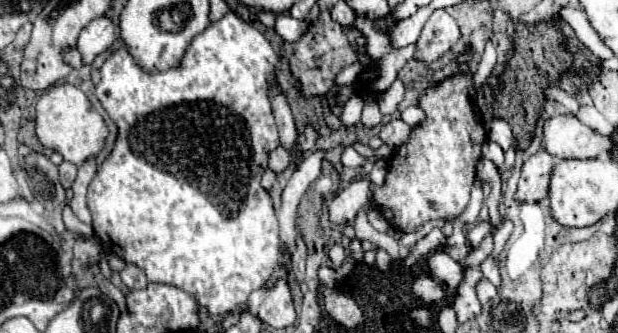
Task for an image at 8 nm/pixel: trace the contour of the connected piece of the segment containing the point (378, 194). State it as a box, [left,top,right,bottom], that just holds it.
[373,73,487,231]

